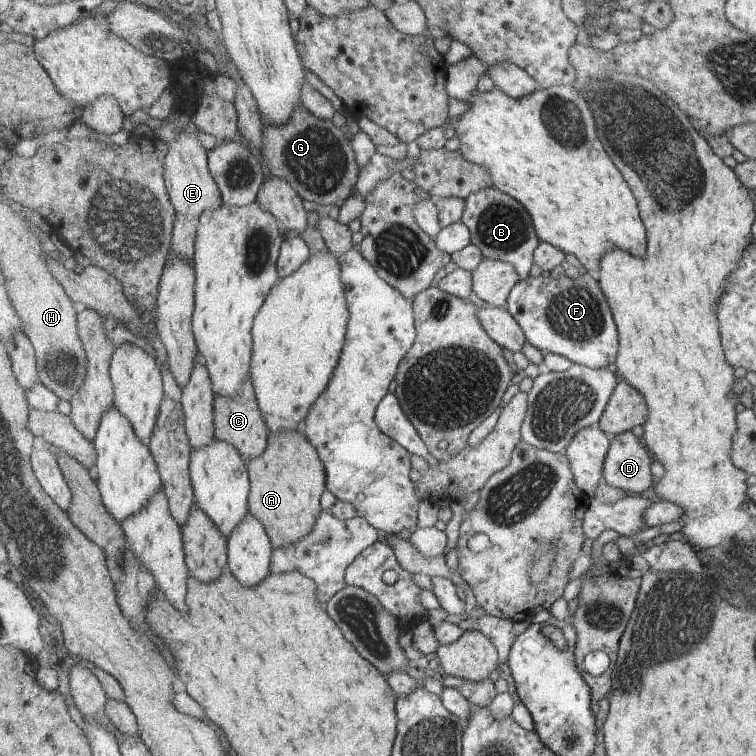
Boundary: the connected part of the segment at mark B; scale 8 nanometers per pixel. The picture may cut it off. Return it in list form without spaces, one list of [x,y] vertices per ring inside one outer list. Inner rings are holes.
[[[496,187],[481,190],[467,198],[462,222],[469,228],[472,244],[480,248],[484,259],[507,262],[515,268],[520,280],[530,278],[534,253],[541,243],[531,214],[521,202]]]

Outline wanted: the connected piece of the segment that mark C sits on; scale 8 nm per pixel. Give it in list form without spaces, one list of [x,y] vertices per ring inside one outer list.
[[[251,376],[235,397],[217,397],[214,412],[216,438],[231,444],[242,455],[245,464],[264,456],[269,446],[269,430],[258,406]]]

